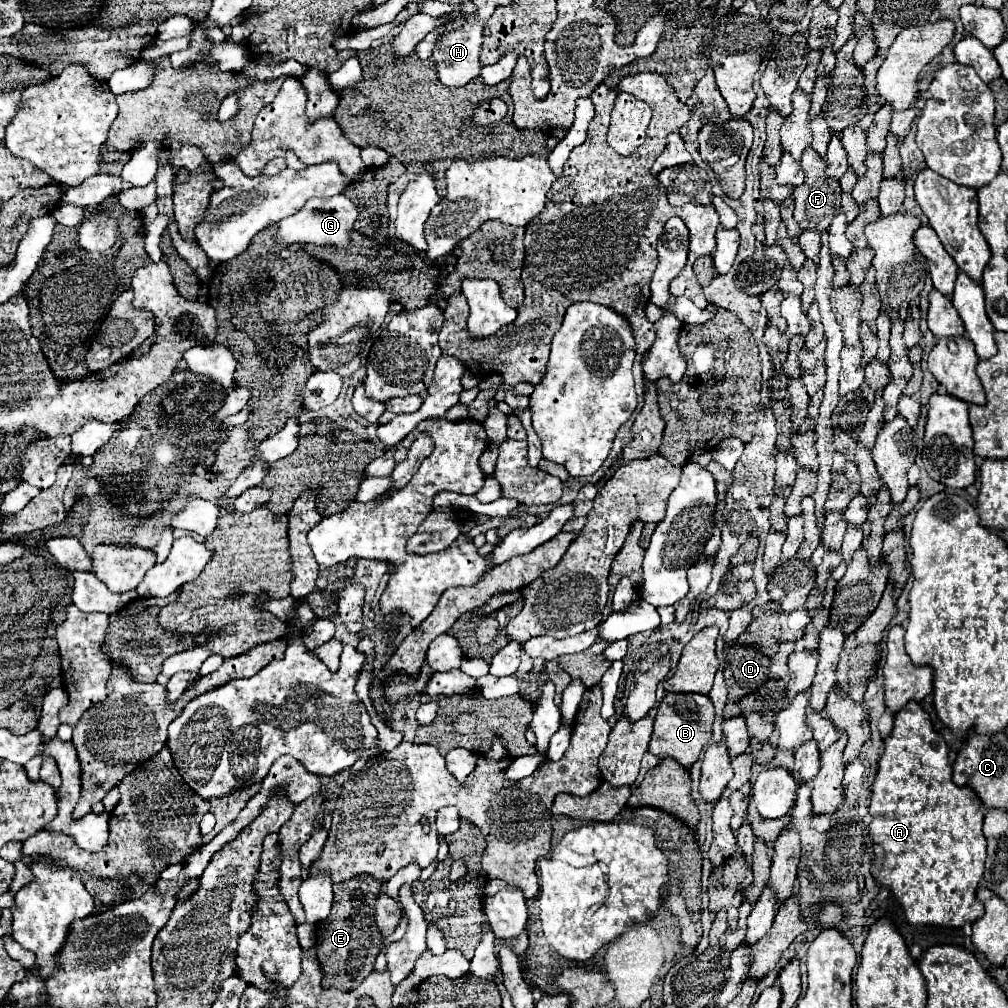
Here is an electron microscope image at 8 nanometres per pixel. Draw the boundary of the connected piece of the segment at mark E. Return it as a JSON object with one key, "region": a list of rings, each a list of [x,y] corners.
{"region":[[[361,874],[361,878],[351,878],[349,882],[333,884],[335,900],[331,914],[325,918],[325,922],[317,924],[317,952],[325,974],[323,984],[347,992],[359,986],[361,980],[373,972],[375,958],[383,946],[383,936],[375,924],[373,906],[383,884],[385,882],[377,882],[377,878],[369,878],[369,874]]]}

